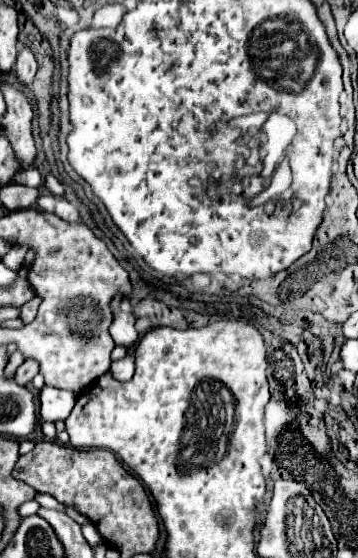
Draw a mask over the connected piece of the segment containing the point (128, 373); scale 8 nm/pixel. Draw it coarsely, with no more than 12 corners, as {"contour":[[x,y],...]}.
{"contour":[[135,351],[111,363],[119,381],[129,381],[135,373]]}

